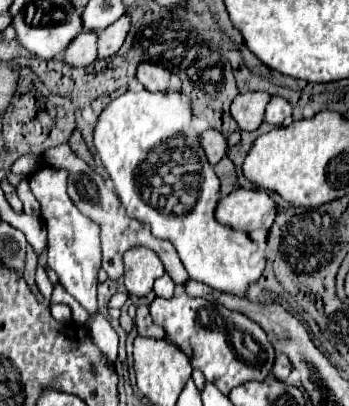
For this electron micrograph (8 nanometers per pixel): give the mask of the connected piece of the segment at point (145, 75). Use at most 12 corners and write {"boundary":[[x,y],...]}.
{"boundary":[[142,62],[136,78],[150,92],[180,90],[170,70]]}

